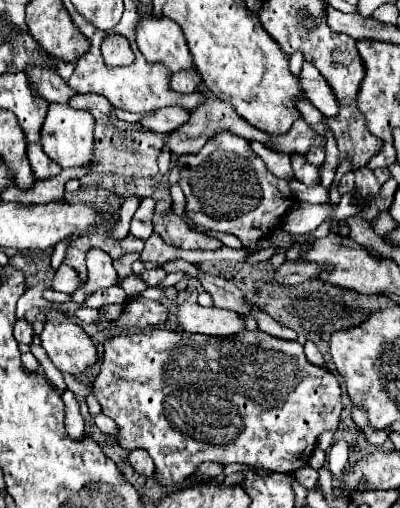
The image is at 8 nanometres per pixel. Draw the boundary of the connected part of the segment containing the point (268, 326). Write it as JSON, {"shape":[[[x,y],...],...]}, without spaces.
{"shape":[[[253,306],[251,310],[253,310],[251,314],[253,314],[253,318],[255,318],[255,322],[257,322],[259,330],[263,330],[263,332],[269,332],[269,334],[273,334],[273,336],[279,336],[279,338],[297,340],[297,332],[295,332],[295,330],[281,326],[281,324],[279,324],[277,320],[273,320],[269,314],[261,312],[257,306]]]}

